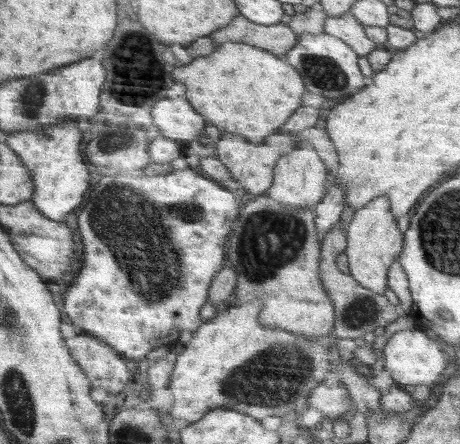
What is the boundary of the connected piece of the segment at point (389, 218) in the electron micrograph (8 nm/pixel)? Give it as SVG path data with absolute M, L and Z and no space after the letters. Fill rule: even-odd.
M388 195L376 197L358 209L346 230L345 254L349 261L349 275L361 286L378 294L386 291L386 274L403 252L405 233L400 231L397 219L391 212Z

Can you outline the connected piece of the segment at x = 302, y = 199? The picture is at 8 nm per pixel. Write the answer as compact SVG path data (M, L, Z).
M302 140L298 142L296 149L280 158L275 167L274 181L266 194L272 200L276 200L276 203L294 206L294 208L306 208L310 204L319 204L322 200L324 190L326 190L326 186L324 186L326 180L328 180L328 174L326 174L322 160L318 158L312 144L307 140Z

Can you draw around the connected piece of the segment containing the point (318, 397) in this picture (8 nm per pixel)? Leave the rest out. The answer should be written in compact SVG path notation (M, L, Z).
M320 384L310 394L310 405L317 408L324 416L325 423L339 419L350 410L353 405L348 400L349 392L344 385L327 386Z

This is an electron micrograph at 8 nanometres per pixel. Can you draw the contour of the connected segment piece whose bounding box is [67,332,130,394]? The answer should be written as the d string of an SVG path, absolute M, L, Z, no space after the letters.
M84 333L67 339L72 356L84 368L93 388L103 388L112 394L120 394L130 382L130 370L122 353L104 339Z

